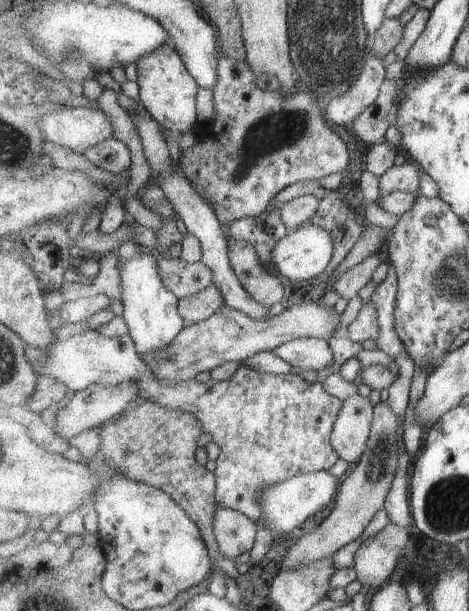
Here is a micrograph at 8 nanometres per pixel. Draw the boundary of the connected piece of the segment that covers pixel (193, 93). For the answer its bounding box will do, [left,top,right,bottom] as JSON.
[136,42,200,135]

